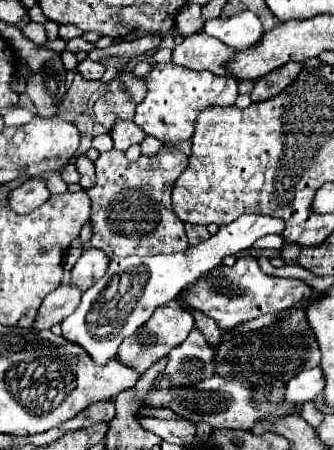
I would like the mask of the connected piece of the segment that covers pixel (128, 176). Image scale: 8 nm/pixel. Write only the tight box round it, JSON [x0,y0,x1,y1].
[86,147,188,257]

